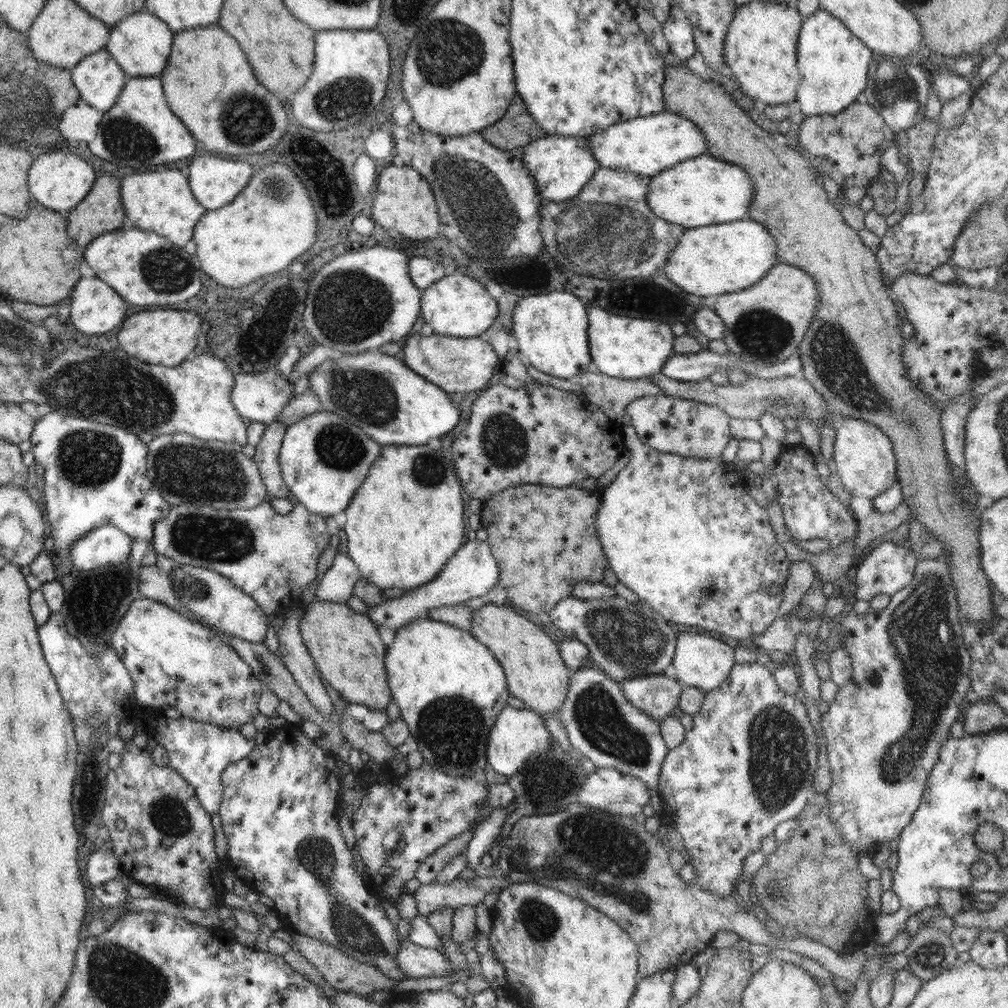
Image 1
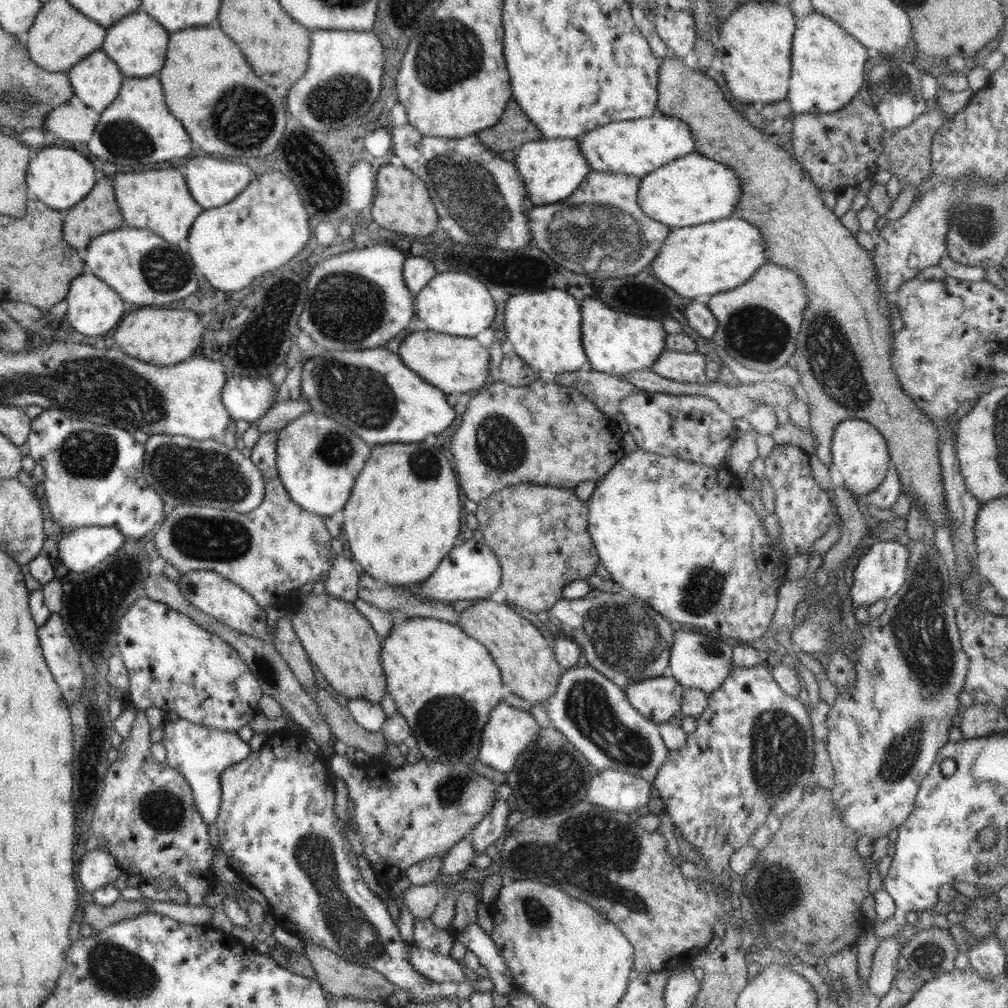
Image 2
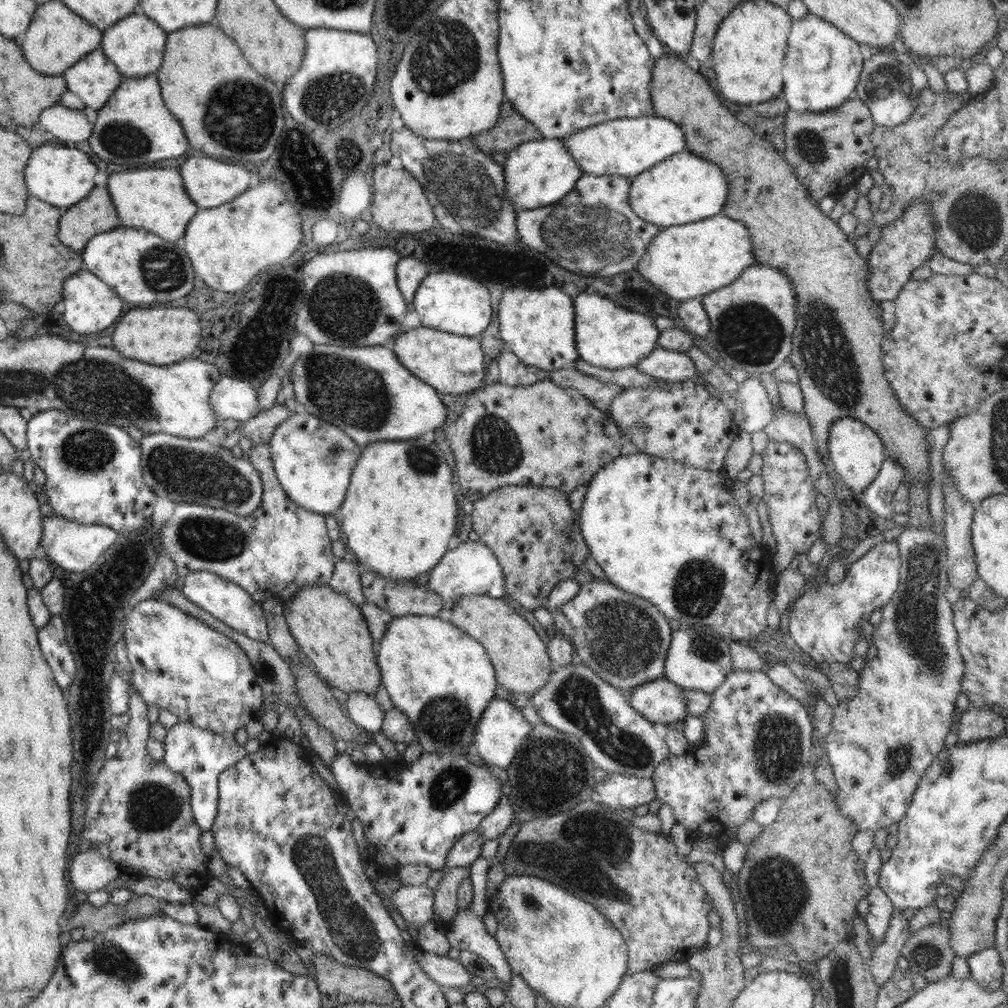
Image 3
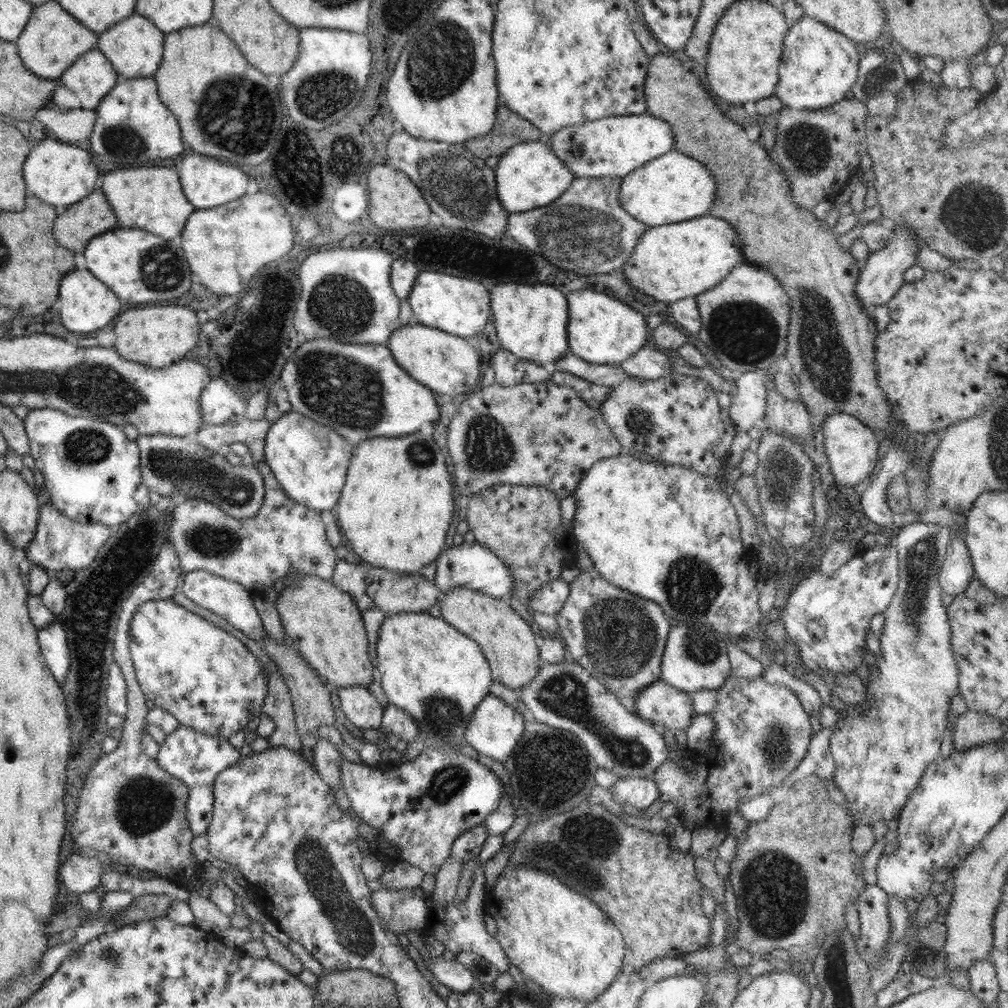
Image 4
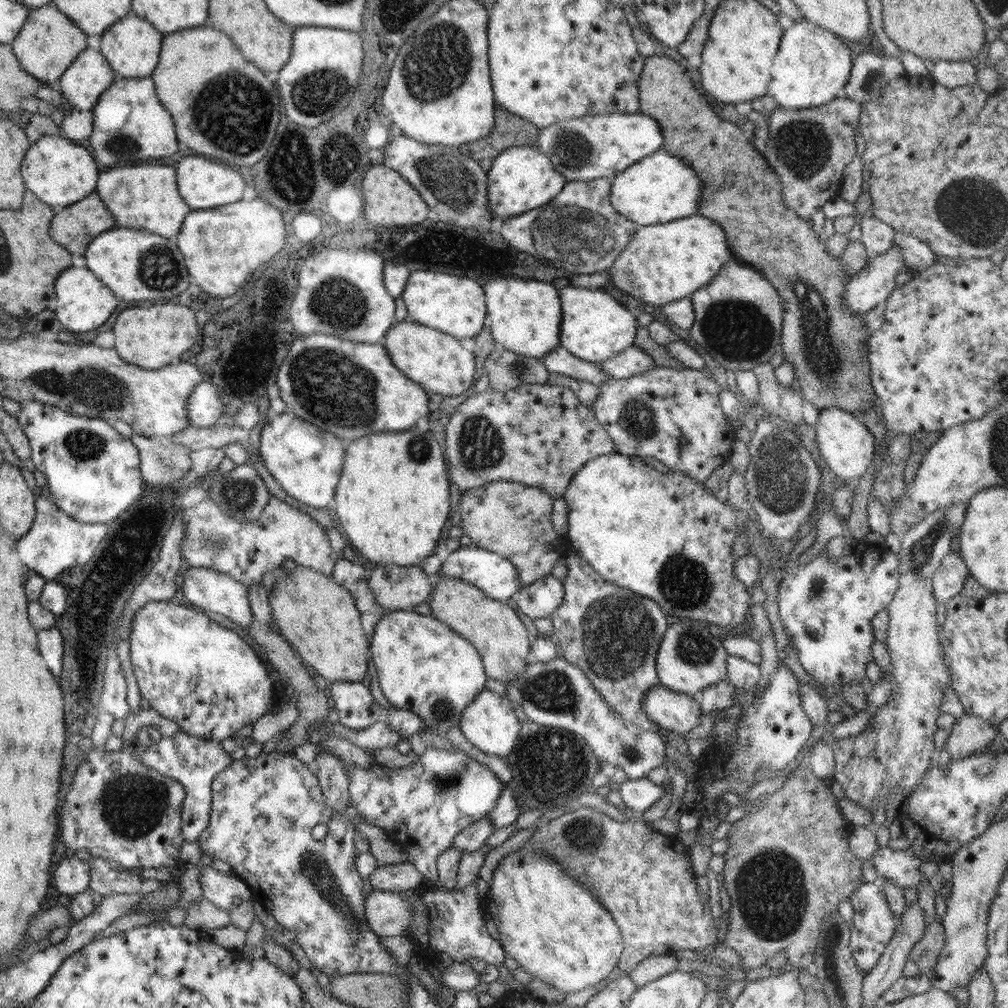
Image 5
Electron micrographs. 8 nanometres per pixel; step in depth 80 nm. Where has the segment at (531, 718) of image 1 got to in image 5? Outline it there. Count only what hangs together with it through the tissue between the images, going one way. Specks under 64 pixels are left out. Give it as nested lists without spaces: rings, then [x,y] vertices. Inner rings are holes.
[[[487,688],[480,690],[480,694],[463,708],[459,729],[462,734],[482,752],[489,755],[498,755],[506,759],[512,752],[515,740],[518,740],[521,723],[514,714],[515,705],[506,697],[491,692]]]

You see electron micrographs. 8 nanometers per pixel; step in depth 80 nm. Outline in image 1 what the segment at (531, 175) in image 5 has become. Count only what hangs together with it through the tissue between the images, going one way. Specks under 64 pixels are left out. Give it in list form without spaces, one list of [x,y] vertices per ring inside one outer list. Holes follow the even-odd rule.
[[[552,136],[528,144],[521,159],[534,177],[538,194],[544,200],[560,202],[574,198],[600,167],[593,154],[587,138]]]

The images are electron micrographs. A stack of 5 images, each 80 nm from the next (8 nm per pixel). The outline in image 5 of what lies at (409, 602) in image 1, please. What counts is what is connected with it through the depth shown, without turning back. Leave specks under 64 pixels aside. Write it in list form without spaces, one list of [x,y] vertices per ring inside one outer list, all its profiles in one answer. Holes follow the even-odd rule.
[[[474,544],[466,548],[459,548],[455,552],[448,554],[442,562],[439,575],[440,578],[442,576],[458,578],[462,582],[472,584],[485,596],[502,603],[506,603],[514,594],[518,594],[520,590],[519,575],[516,572],[516,568],[506,558],[499,556],[498,553],[486,551],[476,547]]]

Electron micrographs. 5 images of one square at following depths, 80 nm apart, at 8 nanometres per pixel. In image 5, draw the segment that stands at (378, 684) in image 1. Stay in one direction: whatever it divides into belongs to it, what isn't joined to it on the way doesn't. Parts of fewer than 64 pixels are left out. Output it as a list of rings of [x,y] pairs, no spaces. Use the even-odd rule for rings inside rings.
[[[294,566],[289,574],[276,573],[274,589],[269,594],[276,631],[298,652],[302,662],[313,672],[323,676],[328,683],[363,682],[368,662],[368,635],[363,628],[363,617],[356,608],[354,598],[331,577],[315,572],[312,568]]]

